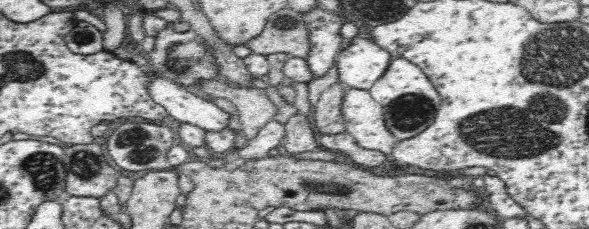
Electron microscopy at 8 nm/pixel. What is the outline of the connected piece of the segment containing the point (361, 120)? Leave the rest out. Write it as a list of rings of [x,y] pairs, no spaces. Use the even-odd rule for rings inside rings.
[[[347,88],[341,111],[345,130],[355,138],[358,147],[366,152],[372,150],[391,154],[399,141],[392,136],[384,122],[383,106],[374,100],[368,90]]]

